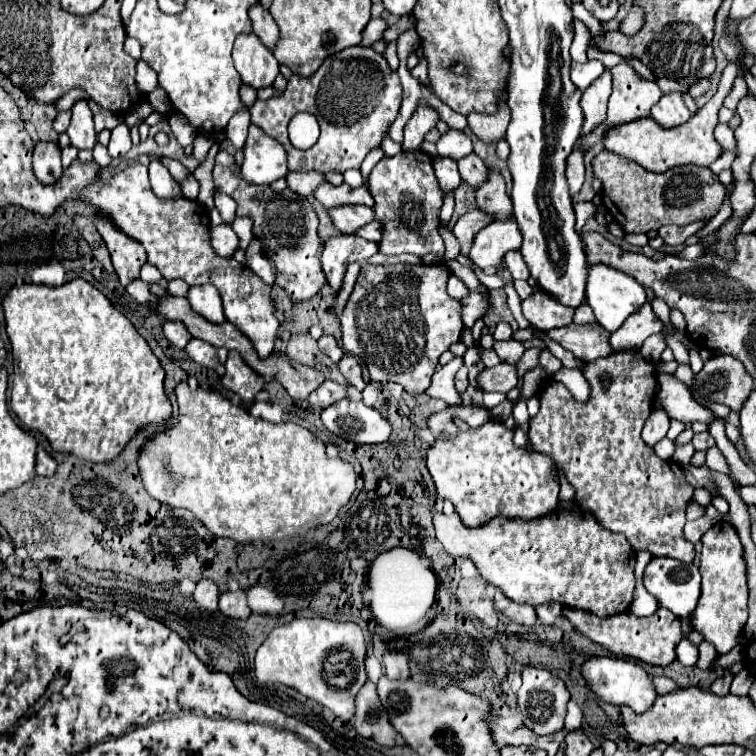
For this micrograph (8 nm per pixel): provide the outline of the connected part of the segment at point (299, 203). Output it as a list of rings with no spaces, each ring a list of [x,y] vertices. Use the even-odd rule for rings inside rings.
[[[220,151],[216,155],[214,183],[218,191],[230,195],[238,203],[236,209],[238,217],[246,215],[254,219],[254,235],[262,239],[266,247],[266,255],[272,259],[276,267],[276,283],[288,291],[290,299],[306,301],[316,293],[320,293],[320,287],[326,283],[320,267],[322,245],[316,233],[318,217],[310,207],[308,199],[296,195],[290,189],[276,193],[268,185],[254,185],[244,181],[240,177],[240,167],[236,165],[234,157],[228,151]]]

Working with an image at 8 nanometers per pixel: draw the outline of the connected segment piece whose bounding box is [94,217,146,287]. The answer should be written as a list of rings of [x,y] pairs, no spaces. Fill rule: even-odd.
[[[94,217],[94,223],[112,255],[112,263],[122,287],[128,287],[130,281],[140,277],[140,269],[146,263],[144,247],[136,245],[136,241],[132,241],[130,237],[122,237],[124,233],[116,231],[116,227],[108,219]]]

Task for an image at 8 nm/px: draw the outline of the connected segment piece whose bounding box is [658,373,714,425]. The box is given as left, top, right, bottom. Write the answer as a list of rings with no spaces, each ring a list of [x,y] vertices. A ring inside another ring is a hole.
[[[668,373],[658,375],[658,401],[664,407],[664,411],[670,415],[670,419],[676,419],[682,423],[702,421],[710,425],[710,421],[714,419],[714,415],[708,409],[700,407],[692,399],[692,395],[688,393],[688,387]]]

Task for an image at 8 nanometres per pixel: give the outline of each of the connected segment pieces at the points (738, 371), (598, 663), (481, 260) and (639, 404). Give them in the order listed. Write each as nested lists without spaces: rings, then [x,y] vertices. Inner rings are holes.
[[[714,355],[696,375],[696,395],[740,411],[754,389],[754,379],[732,355]]]
[[[590,657],[582,665],[582,675],[584,675],[588,687],[598,697],[602,697],[606,703],[630,705],[636,713],[648,711],[658,697],[654,683],[652,683],[652,677],[636,661],[628,661],[628,659],[620,659],[620,657]]]
[[[514,219],[494,221],[476,235],[470,259],[478,267],[496,267],[504,253],[508,253],[510,249],[520,249],[520,245],[522,233]]]
[[[640,349],[618,351],[608,357],[600,357],[596,361],[584,363],[582,375],[590,385],[590,399],[576,401],[572,393],[558,381],[546,381],[540,391],[540,413],[530,419],[530,443],[534,451],[548,453],[554,457],[556,465],[564,469],[568,481],[576,489],[574,501],[592,511],[598,523],[604,529],[618,531],[626,535],[634,551],[648,549],[654,557],[672,557],[682,563],[694,561],[694,545],[684,537],[682,529],[686,523],[686,505],[692,499],[692,485],[686,483],[684,471],[674,461],[662,461],[650,445],[646,445],[640,437],[644,421],[652,413],[654,393],[656,393],[656,375],[654,363],[646,361]],[[600,375],[610,377],[608,389],[602,387]]]

